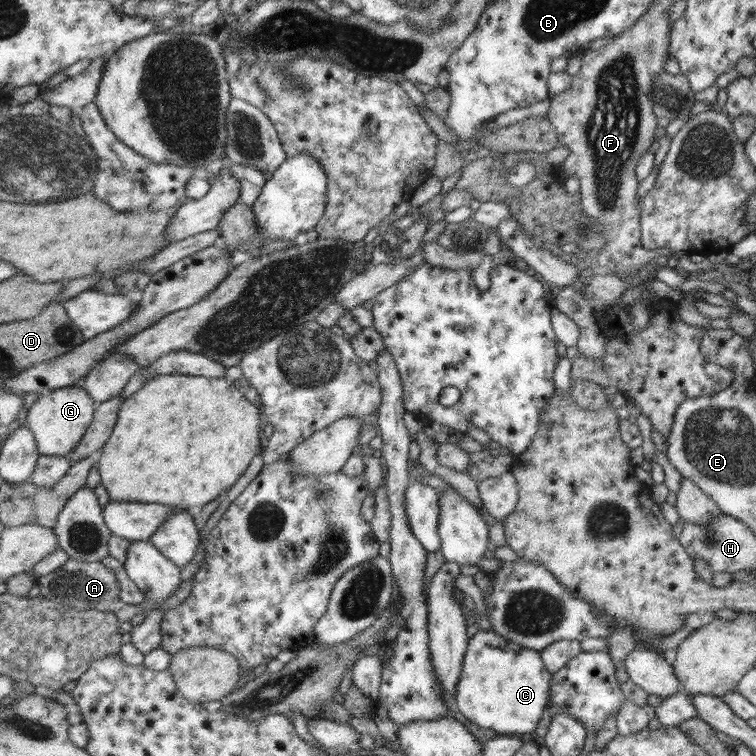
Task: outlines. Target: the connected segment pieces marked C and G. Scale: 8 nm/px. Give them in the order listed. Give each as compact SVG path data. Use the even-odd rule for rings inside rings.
M479 629L469 638L460 682L452 695L452 710L469 723L503 734L533 734L548 702L550 672L543 666L538 651L505 640L494 631Z
M80 384L61 387L49 394L41 394L26 414L27 426L36 436L40 454L67 457L91 426L97 405L97 401Z

